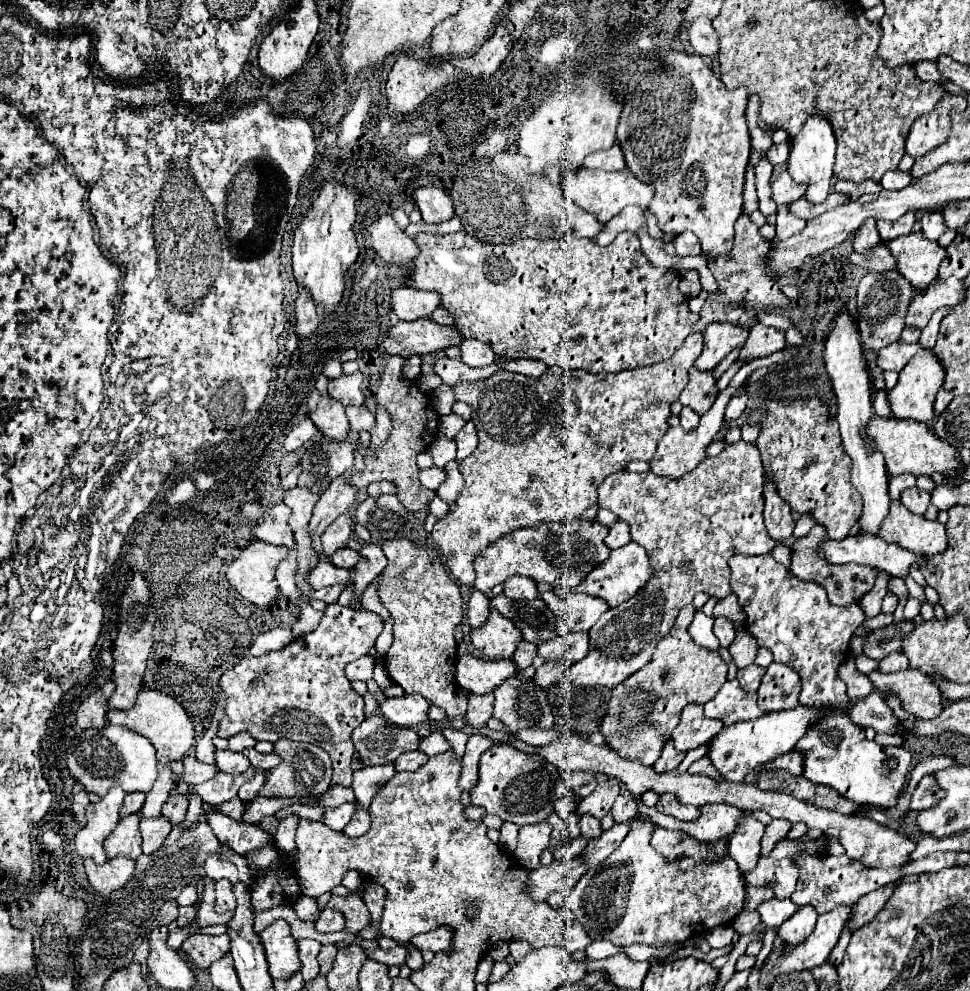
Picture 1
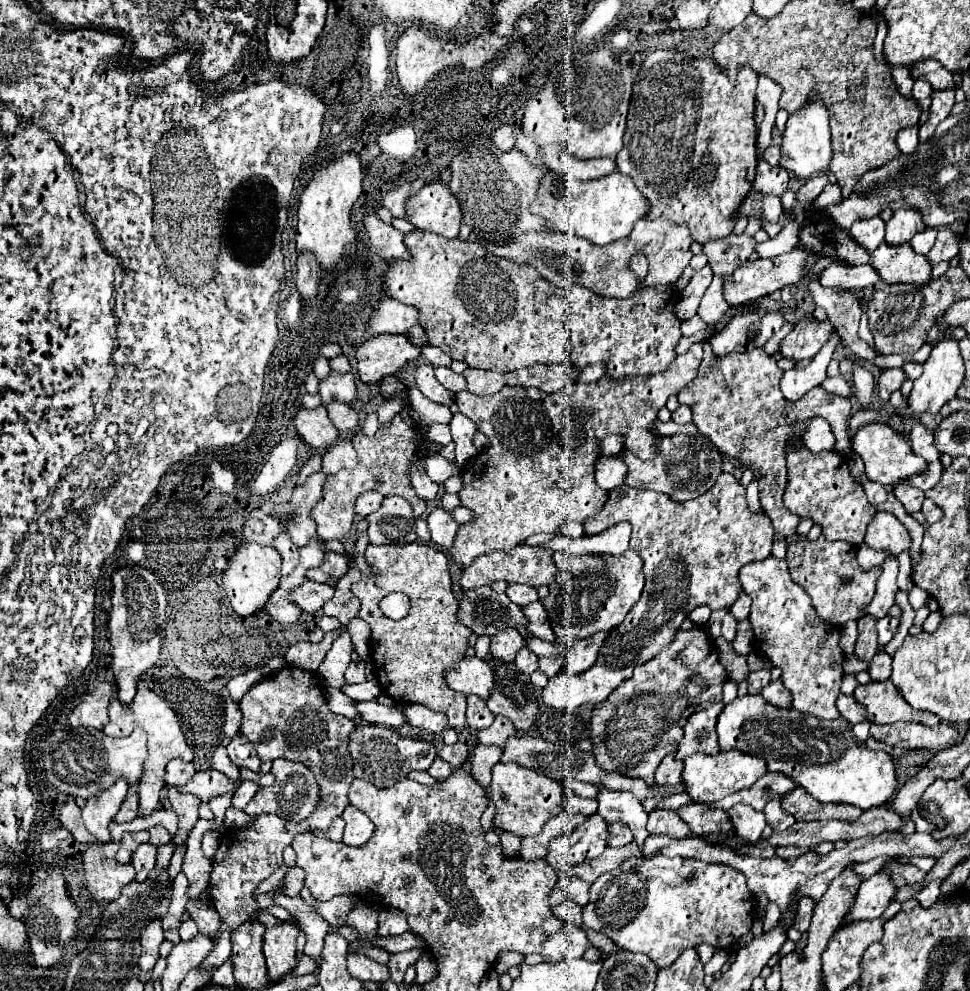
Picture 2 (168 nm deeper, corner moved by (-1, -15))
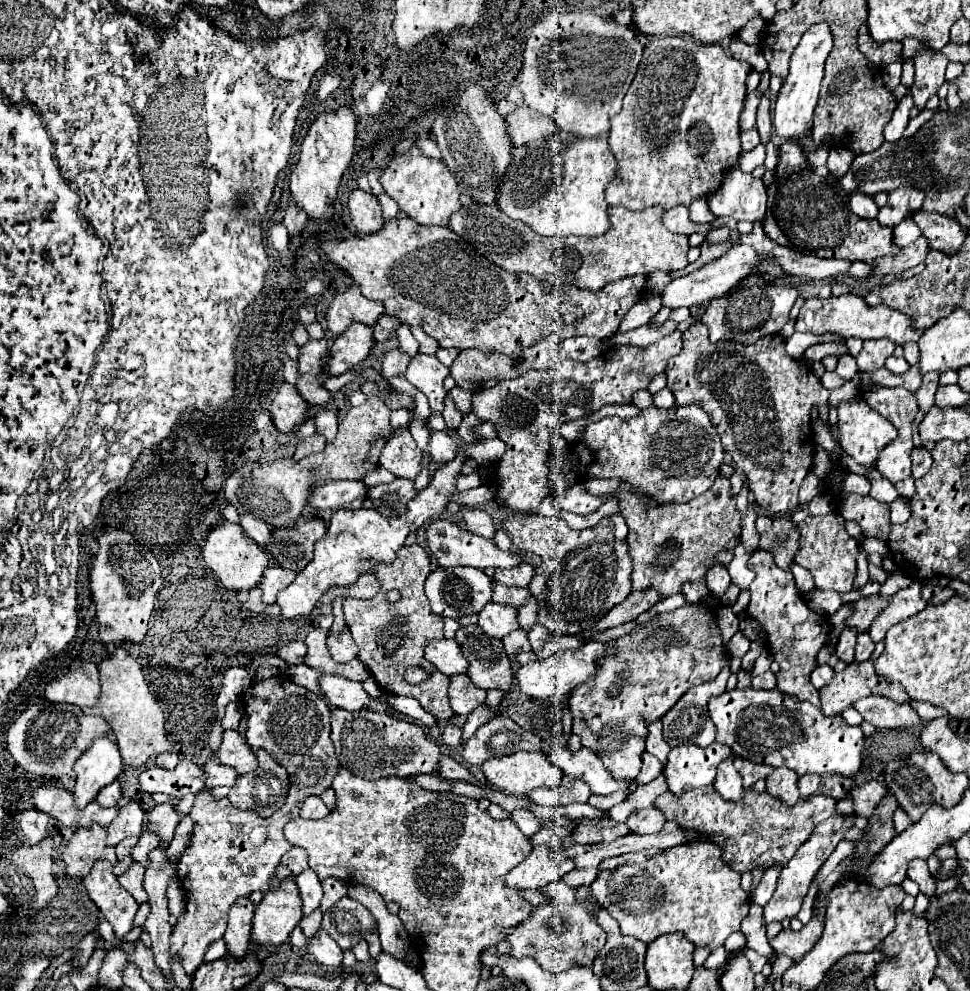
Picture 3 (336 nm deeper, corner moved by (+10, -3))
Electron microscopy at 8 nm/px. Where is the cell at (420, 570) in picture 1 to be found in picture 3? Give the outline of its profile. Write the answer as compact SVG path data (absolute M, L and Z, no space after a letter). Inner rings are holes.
M418 543L404 545L398 551L398 557L392 563L378 563L372 573L376 575L380 583L380 591L370 601L360 599L348 599L344 601L344 617L348 621L348 629L352 633L352 639L358 645L358 659L368 667L370 675L376 679L376 683L394 695L410 695L420 701L424 711L436 715L436 719L450 719L454 715L450 703L448 703L448 687L450 677L442 675L432 663L424 659L424 649L434 639L444 639L444 619L440 615L434 615L430 611L428 599L424 595L424 581L430 575L430 557L424 547ZM398 589L400 601L388 603L386 591ZM410 665L418 665L426 669L430 675L426 683L420 685L408 685L404 683L404 669Z

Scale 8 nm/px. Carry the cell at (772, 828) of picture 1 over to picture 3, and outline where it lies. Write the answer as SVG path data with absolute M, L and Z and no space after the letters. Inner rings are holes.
M776 865L776 867L768 867L768 869L764 871L764 877L762 877L760 885L756 887L756 891L754 891L754 895L752 895L752 901L754 901L754 903L758 903L758 905L764 907L764 903L770 901L770 895L774 893L774 887L776 887L776 879L778 879L778 875L780 875L778 865Z

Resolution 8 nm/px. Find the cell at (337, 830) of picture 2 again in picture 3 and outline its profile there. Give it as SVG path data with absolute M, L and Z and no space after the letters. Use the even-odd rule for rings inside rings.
M306 797L300 809L300 817L304 819L324 819L326 813L330 813L330 809L322 803L320 797Z

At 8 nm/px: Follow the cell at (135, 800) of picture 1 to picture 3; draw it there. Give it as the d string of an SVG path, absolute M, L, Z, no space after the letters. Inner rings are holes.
M114 781L114 783L106 785L106 787L98 793L96 803L100 803L102 807L114 807L114 805L118 805L120 799L122 799L122 785L120 785L120 781Z

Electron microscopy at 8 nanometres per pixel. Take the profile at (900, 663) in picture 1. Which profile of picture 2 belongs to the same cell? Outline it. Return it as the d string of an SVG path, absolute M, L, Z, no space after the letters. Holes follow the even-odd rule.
M877 651L869 663L869 675L873 681L887 681L891 677L891 657L883 651Z

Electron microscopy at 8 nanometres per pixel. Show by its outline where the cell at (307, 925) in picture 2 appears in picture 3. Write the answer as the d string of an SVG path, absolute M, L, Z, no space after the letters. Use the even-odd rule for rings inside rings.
M310 869L296 875L294 883L298 885L298 891L300 891L302 915L310 915L314 909L318 909L318 905L322 901L322 883Z

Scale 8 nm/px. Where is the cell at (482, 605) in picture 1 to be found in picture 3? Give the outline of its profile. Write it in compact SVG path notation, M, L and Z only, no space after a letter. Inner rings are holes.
M468 625L456 631L456 641L470 661L468 677L476 687L482 687L484 691L512 691L514 669L500 639L490 639L482 635L480 627Z

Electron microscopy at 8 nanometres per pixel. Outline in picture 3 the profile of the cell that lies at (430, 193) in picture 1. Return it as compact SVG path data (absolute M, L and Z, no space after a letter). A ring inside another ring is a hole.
M414 147L406 153L400 151L392 157L390 165L380 177L380 183L386 195L390 195L398 203L400 211L404 211L408 217L416 219L422 225L448 225L450 215L460 209L460 189L454 175L442 161L430 159Z

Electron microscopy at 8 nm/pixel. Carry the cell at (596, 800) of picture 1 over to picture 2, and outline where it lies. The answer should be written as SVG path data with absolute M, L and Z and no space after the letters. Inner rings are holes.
M595 813L571 835L561 835L549 843L545 863L559 871L573 871L577 865L599 857L607 843L607 823Z

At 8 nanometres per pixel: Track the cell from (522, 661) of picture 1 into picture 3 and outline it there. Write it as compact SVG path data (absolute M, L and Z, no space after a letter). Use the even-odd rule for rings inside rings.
M518 629L518 631L512 631L510 635L506 635L502 639L504 643L504 651L510 655L510 657L516 657L518 653L524 653L524 651L530 651L530 643L528 643L528 635Z

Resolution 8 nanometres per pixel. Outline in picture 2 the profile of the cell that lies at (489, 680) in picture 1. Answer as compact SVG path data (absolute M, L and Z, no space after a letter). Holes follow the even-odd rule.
M463 657L461 663L445 673L445 677L453 691L461 691L465 695L487 699L493 689L493 669L479 657Z

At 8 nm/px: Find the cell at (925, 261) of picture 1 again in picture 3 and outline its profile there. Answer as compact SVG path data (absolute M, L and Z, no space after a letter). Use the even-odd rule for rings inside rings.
M784 143L780 147L780 163L776 167L776 179L768 187L768 211L762 225L772 241L824 259L864 261L874 265L878 259L896 257L902 251L894 243L890 227L880 227L876 219L858 219L848 209L848 195L838 187L838 179L832 177L826 167L818 171L806 167L806 157L798 143Z

